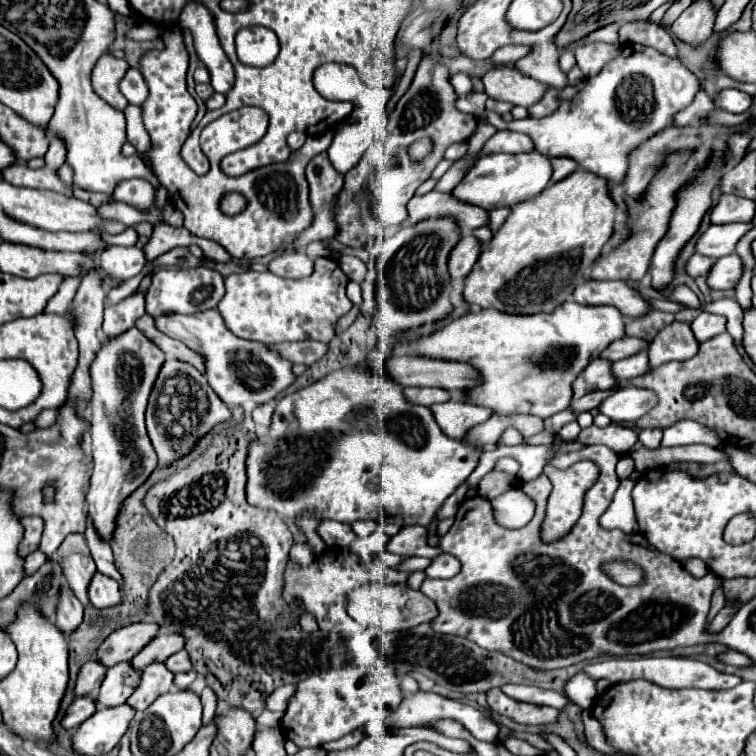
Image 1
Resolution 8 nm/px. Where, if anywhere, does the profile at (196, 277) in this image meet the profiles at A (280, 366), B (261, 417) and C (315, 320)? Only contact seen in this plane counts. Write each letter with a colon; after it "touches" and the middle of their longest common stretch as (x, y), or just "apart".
A: touches (184, 313)
B: apart
C: touches (224, 293)

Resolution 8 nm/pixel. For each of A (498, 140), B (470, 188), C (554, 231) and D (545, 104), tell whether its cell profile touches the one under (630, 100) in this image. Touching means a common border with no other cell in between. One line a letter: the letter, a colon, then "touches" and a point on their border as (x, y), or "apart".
A: touches (519, 132)
B: touches (542, 154)
C: touches (609, 185)
D: touches (552, 112)

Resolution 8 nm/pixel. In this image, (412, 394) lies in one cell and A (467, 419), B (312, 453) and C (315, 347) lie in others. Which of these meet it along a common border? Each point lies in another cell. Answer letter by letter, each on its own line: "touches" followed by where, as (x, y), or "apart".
A: touches (440, 402)
B: touches (412, 402)
C: apart

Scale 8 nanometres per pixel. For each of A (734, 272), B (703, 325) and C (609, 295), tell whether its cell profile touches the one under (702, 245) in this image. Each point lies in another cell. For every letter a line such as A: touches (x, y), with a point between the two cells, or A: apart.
A: touches (725, 255)
B: apart
C: apart

